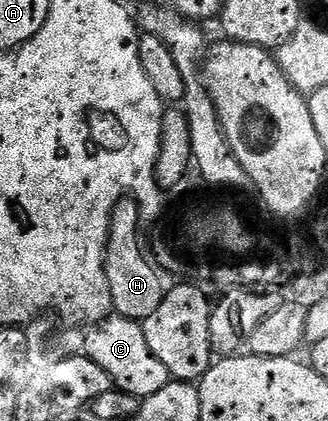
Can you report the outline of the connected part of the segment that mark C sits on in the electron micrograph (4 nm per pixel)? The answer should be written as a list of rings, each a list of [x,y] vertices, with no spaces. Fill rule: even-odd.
[[[116,314],[100,320],[87,332],[85,354],[93,362],[97,362],[97,366],[101,366],[105,374],[109,374],[112,385],[125,394],[146,398],[157,394],[157,390],[164,388],[173,379],[169,370],[165,370],[161,358],[157,358],[157,354],[149,350],[149,342],[145,342],[143,326],[138,320]]]

